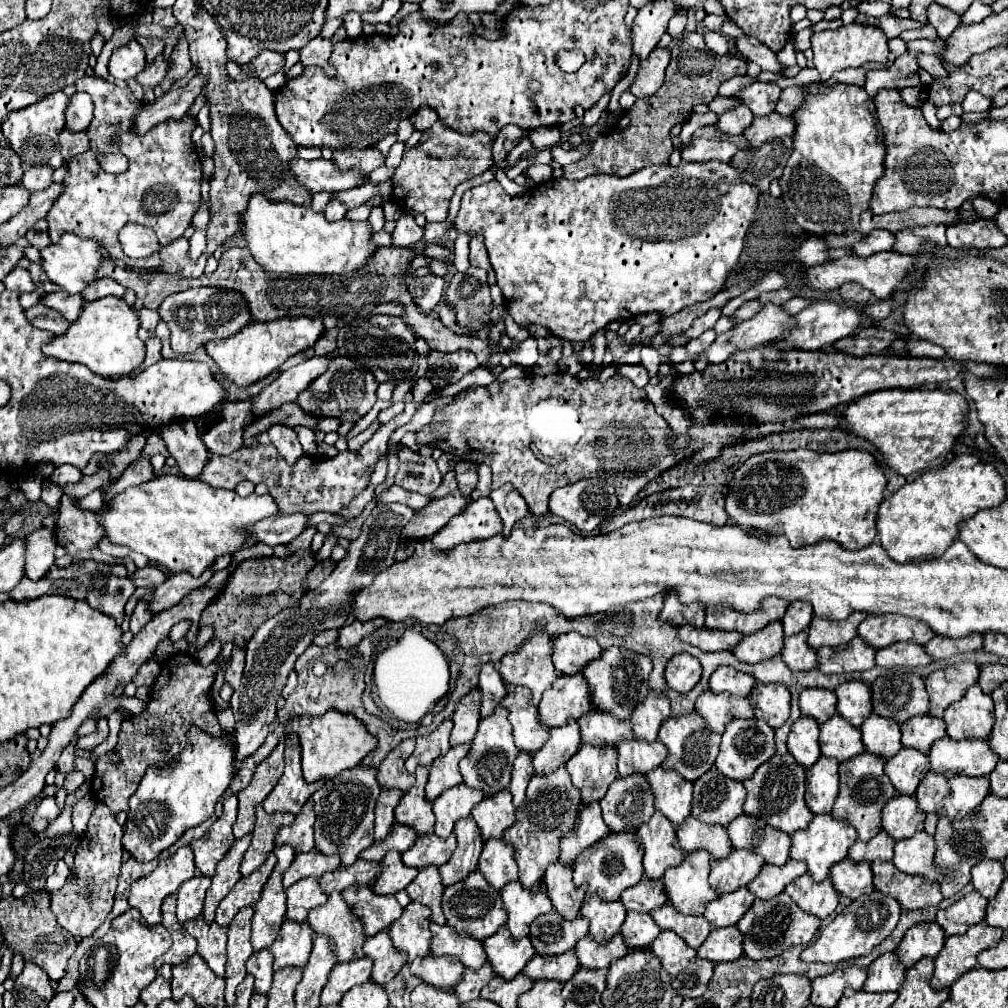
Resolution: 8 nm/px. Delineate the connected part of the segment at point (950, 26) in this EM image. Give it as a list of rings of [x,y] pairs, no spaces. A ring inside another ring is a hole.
[[[931,3],[927,9],[927,21],[935,27],[941,39],[947,39],[955,31],[955,27],[961,23],[961,17],[939,3]]]

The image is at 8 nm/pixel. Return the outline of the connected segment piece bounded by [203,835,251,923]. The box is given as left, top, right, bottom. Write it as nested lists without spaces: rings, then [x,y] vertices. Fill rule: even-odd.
[[[245,835],[243,839],[237,839],[233,843],[233,847],[227,851],[227,855],[219,861],[217,871],[213,875],[213,883],[207,891],[205,897],[205,909],[203,909],[203,919],[205,923],[213,923],[215,919],[215,909],[219,905],[219,901],[231,891],[231,887],[241,879],[241,871],[239,865],[243,861],[243,853],[247,851],[251,843],[251,835]]]

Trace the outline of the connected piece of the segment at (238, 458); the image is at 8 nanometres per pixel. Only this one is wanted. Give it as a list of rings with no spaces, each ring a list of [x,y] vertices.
[[[413,402],[407,403],[403,413],[399,413],[393,421],[385,423],[379,427],[379,431],[361,447],[361,451],[349,453],[343,451],[331,459],[321,459],[321,457],[309,457],[303,455],[295,465],[287,465],[287,461],[275,451],[275,447],[269,445],[243,445],[241,449],[233,451],[231,455],[217,455],[209,451],[207,463],[197,477],[203,483],[209,483],[213,487],[223,487],[223,489],[235,489],[237,483],[241,481],[251,481],[251,483],[265,483],[269,487],[269,495],[275,499],[279,507],[279,515],[293,515],[293,513],[305,513],[311,515],[315,511],[329,511],[329,513],[339,513],[343,505],[347,505],[355,495],[359,495],[367,483],[369,475],[375,467],[375,463],[387,453],[387,441],[389,435],[407,424],[415,413],[417,407]]]

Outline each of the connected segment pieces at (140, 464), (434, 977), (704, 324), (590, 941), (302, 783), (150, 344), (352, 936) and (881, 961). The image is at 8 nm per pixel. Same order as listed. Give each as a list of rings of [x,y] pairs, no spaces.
[[[141,455],[135,463],[131,463],[123,475],[119,477],[119,481],[105,493],[105,503],[111,501],[111,497],[117,493],[117,491],[123,491],[127,487],[133,487],[133,485],[141,485],[145,481],[149,481],[153,477],[153,467],[151,467],[151,459],[147,455]]]
[[[417,957],[411,961],[411,973],[435,987],[455,987],[461,981],[463,965],[455,957]]]
[[[713,307],[713,309],[709,309],[705,315],[701,315],[701,317],[697,317],[697,319],[693,321],[691,329],[689,329],[685,335],[687,335],[689,339],[693,339],[693,337],[699,337],[703,331],[707,331],[707,329],[713,329],[719,317],[721,317],[721,307]]]
[[[621,933],[613,935],[607,943],[597,943],[591,935],[585,935],[583,939],[577,941],[575,953],[577,953],[577,959],[579,959],[581,967],[603,969],[603,967],[609,967],[613,959],[619,959],[619,957],[627,955],[629,947],[627,947]]]
[[[287,733],[285,737],[285,771],[273,791],[265,797],[263,807],[265,811],[289,811],[289,813],[299,813],[303,803],[325,783],[313,781],[307,783],[303,773],[301,773],[301,745],[295,733]]]
[[[157,337],[147,339],[147,341],[145,341],[145,347],[147,347],[145,361],[143,361],[143,363],[141,363],[141,367],[139,367],[139,369],[135,369],[133,373],[141,373],[141,371],[145,371],[151,363],[155,363],[155,361],[159,361],[159,359],[161,359],[161,341],[159,341]]]
[[[333,891],[325,905],[311,909],[307,921],[313,927],[313,931],[331,937],[337,961],[345,963],[363,957],[363,943],[365,943],[363,925],[359,917],[351,913],[339,891]]]
[[[883,953],[867,967],[867,981],[865,991],[869,993],[885,993],[885,991],[899,991],[903,985],[907,967],[899,961],[897,953]]]

